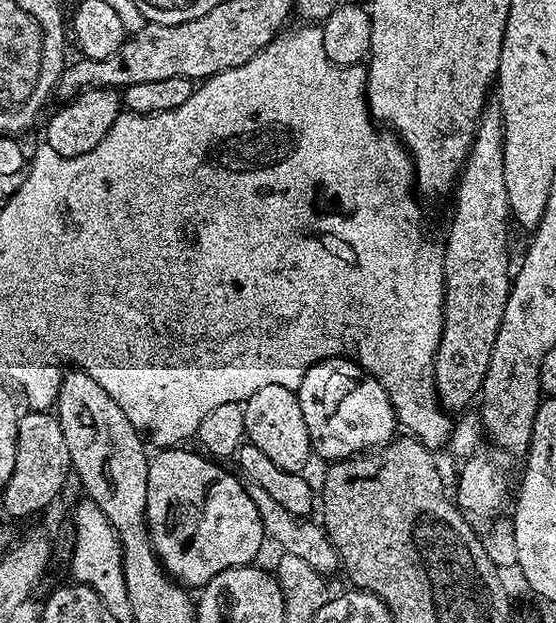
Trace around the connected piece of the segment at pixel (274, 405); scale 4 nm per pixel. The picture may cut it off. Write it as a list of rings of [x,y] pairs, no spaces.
[[[262,386],[262,390],[254,390],[254,394],[250,394],[243,406],[247,443],[258,446],[258,450],[262,450],[262,454],[266,454],[266,458],[273,460],[277,466],[282,466],[282,470],[303,473],[313,450],[295,391],[286,386]]]

